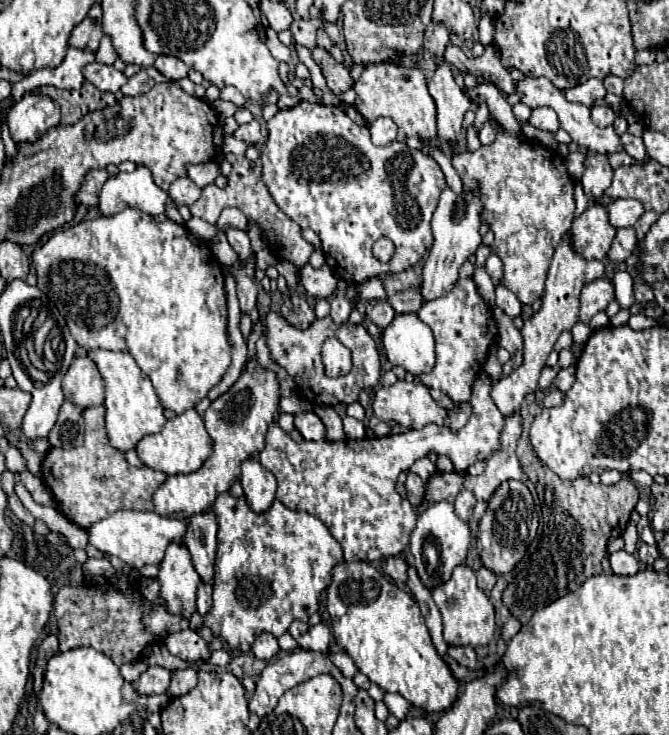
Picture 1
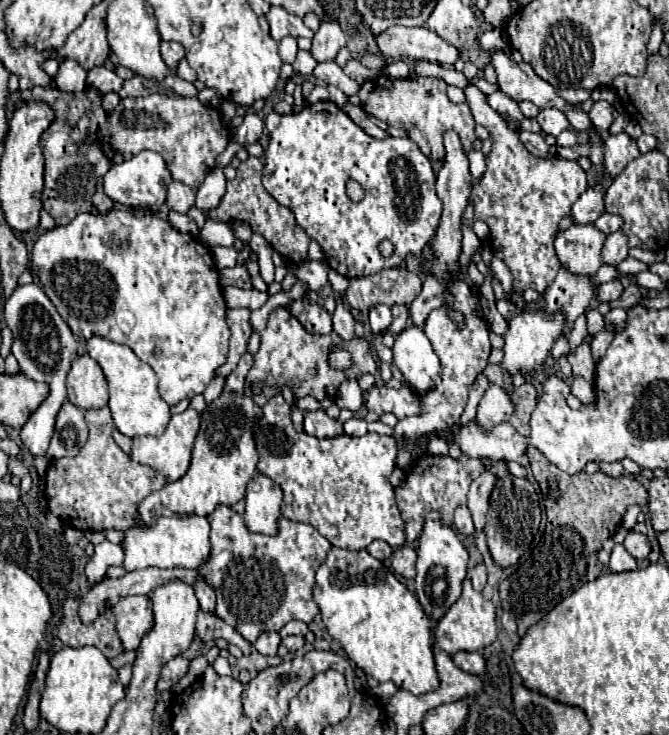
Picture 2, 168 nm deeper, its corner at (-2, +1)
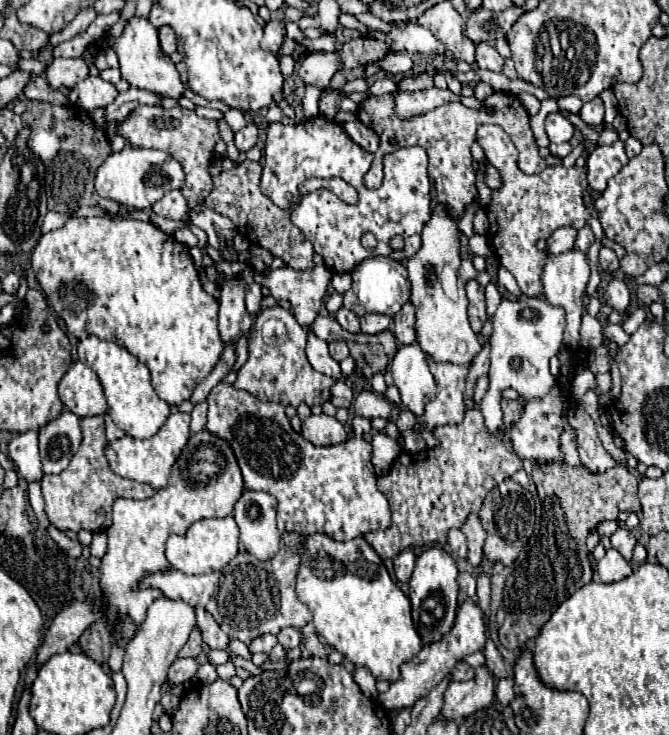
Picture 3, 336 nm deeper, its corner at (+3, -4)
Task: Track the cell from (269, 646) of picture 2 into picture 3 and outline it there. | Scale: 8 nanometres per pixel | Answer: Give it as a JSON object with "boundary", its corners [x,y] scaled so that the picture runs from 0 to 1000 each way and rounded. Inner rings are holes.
{"boundary":[[[390,864],[384,869],[375,872],[372,886],[375,888],[405,888],[405,883],[414,878],[414,867],[411,864]]]}

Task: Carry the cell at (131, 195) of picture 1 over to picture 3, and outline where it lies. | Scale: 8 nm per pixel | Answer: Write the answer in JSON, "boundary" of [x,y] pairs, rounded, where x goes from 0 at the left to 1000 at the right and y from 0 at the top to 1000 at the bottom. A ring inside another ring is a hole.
{"boundary":[[[190,197],[181,208],[166,208],[145,233],[142,260],[157,268],[181,276],[193,287],[217,287],[226,284],[232,273],[238,273],[250,260],[271,257],[274,233],[265,219],[247,205],[232,203],[202,203]]]}

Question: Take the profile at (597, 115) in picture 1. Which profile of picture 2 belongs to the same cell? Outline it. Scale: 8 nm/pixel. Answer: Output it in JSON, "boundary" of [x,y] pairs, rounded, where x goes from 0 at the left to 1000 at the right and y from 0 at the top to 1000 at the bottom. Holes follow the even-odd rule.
{"boundary":[[[894,136],[885,141],[885,150],[879,152],[885,169],[897,177],[897,180],[909,180],[915,163],[918,163],[918,150],[915,150],[915,141],[906,139],[906,136]]]}

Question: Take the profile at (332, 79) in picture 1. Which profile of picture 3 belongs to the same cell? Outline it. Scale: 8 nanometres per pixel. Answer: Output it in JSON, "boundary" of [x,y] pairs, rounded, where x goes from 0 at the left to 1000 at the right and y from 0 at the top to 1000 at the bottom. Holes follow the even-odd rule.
{"boundary":[[[516,167],[513,170],[519,184],[540,197],[543,203],[561,208],[567,203],[567,184],[561,184],[561,178],[555,178],[555,173],[543,173],[543,167]]]}

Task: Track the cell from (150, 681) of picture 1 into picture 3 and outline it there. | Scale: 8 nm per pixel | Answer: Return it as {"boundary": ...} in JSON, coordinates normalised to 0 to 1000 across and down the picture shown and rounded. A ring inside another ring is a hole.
{"boundary":[[[262,897],[259,905],[253,907],[250,927],[256,932],[268,932],[280,924],[286,924],[294,916],[294,899],[291,897]]]}

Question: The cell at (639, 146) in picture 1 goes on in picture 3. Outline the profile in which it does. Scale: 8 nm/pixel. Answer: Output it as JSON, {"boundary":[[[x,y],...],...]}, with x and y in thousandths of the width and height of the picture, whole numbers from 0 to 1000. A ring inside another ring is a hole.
{"boundary":[[[919,192],[913,197],[892,197],[889,205],[877,214],[877,249],[889,260],[901,260],[907,246],[919,241],[934,224],[937,211],[931,205],[931,192]]]}

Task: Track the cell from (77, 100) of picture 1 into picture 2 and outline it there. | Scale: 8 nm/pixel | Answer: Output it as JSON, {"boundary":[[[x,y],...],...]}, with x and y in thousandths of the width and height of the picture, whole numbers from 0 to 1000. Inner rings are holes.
{"boundary":[[[51,120],[51,136],[69,139],[84,161],[63,185],[63,204],[69,215],[66,237],[66,286],[87,302],[102,305],[120,288],[161,288],[170,275],[152,259],[152,242],[167,226],[164,215],[152,207],[149,177],[158,169],[158,152],[152,150],[152,128],[141,120],[126,125],[93,125],[87,120]],[[81,180],[96,180],[102,193],[93,193],[90,201],[69,201],[69,188]]]}

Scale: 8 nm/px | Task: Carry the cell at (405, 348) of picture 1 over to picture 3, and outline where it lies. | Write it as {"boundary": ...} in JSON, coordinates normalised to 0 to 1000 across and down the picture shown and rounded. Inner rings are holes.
{"boundary":[[[626,467],[599,469],[593,475],[584,491],[584,507],[599,535],[602,554],[614,556],[620,565],[632,565],[632,554],[650,540],[653,527]]]}

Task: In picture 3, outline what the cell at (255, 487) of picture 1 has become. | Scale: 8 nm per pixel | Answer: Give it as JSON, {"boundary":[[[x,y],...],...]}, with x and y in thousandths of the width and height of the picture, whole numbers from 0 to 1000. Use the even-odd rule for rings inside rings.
{"boundary":[[[363,668],[351,687],[348,703],[357,714],[357,736],[363,744],[396,763],[417,750],[420,725],[411,714],[414,679],[396,668]]]}

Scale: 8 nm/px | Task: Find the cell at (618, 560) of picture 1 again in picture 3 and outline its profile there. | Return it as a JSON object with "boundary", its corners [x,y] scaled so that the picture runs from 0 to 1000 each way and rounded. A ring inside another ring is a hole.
{"boundary":[[[913,744],[913,747],[907,747],[904,758],[898,763],[892,763],[892,780],[901,793],[919,793],[919,790],[940,785],[946,780],[946,774],[943,774],[940,763],[934,763],[925,755],[925,750],[919,750]]]}

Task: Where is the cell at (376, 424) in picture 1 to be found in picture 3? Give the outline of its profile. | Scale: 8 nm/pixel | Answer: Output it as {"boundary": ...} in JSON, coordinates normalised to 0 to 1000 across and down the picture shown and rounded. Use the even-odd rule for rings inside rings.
{"boundary":[[[531,567],[528,570],[528,592],[531,595],[552,595],[558,589],[555,584],[555,573],[552,570],[543,570],[543,567]]]}

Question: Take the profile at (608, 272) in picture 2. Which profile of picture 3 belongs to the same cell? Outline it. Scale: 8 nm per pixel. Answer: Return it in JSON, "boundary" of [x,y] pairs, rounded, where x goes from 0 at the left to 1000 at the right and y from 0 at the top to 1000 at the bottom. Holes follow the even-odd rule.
{"boundary":[[[809,404],[752,407],[737,429],[737,453],[734,453],[734,499],[731,499],[731,529],[719,546],[719,559],[725,567],[728,584],[752,584],[749,570],[749,535],[755,529],[770,529],[779,540],[797,543],[812,540],[833,518],[821,507],[821,488],[836,480],[842,469],[845,429],[839,418],[824,418]]]}

